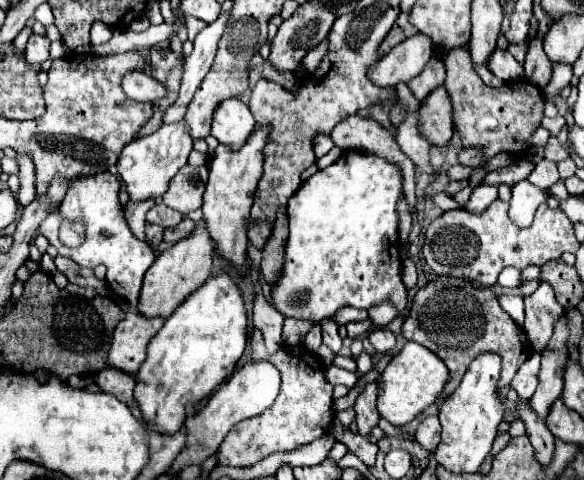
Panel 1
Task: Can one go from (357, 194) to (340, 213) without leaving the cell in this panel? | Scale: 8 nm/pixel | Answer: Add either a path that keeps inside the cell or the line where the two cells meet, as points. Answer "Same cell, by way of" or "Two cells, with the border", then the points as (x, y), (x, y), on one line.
Same cell, by way of (350, 205)

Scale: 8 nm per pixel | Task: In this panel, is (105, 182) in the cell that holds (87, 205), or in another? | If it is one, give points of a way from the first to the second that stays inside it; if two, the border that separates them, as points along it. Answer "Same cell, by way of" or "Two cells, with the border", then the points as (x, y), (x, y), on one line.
Same cell, by way of (98, 197)

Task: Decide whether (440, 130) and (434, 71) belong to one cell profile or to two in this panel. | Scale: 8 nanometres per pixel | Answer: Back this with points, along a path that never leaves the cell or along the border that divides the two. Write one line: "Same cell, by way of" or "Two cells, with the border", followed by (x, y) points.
Two cells, with the border (421, 101), (423, 101), (429, 94), (431, 94), (433, 90), (439, 88), (439, 86), (444, 86)

